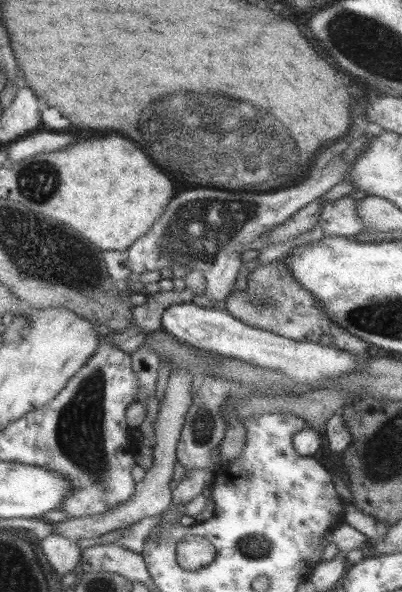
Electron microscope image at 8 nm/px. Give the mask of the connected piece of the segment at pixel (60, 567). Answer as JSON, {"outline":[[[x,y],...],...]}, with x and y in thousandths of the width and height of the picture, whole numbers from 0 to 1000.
{"outline":[[[104,899],[97,922],[122,958],[149,973],[182,965],[201,943],[201,929],[192,917],[134,900]]]}

